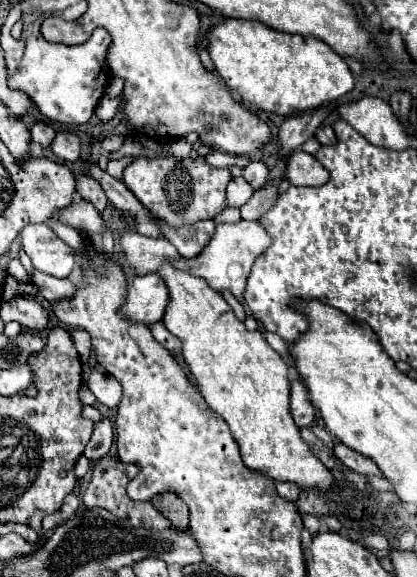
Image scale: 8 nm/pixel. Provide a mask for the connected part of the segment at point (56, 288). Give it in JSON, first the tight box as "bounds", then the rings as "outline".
{"bounds":[32,271,78,303],"outline":[[[34,271],[32,281],[40,287],[40,295],[50,303],[58,303],[60,299],[70,299],[70,295],[78,289],[76,285],[72,285],[70,279],[56,279],[40,271]]]}

